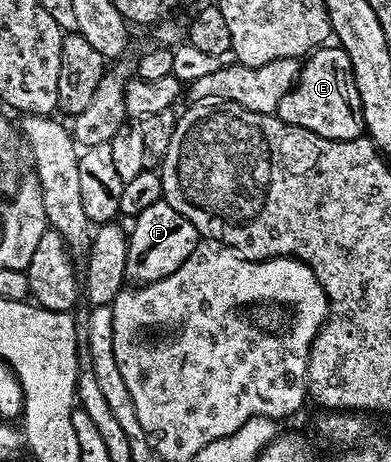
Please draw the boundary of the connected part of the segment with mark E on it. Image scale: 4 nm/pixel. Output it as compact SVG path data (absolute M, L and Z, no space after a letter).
M323 45L305 56L294 89L282 98L276 114L288 125L308 129L325 139L348 141L363 138L364 117L360 93L356 93L352 61L348 61L348 53L343 47Z

